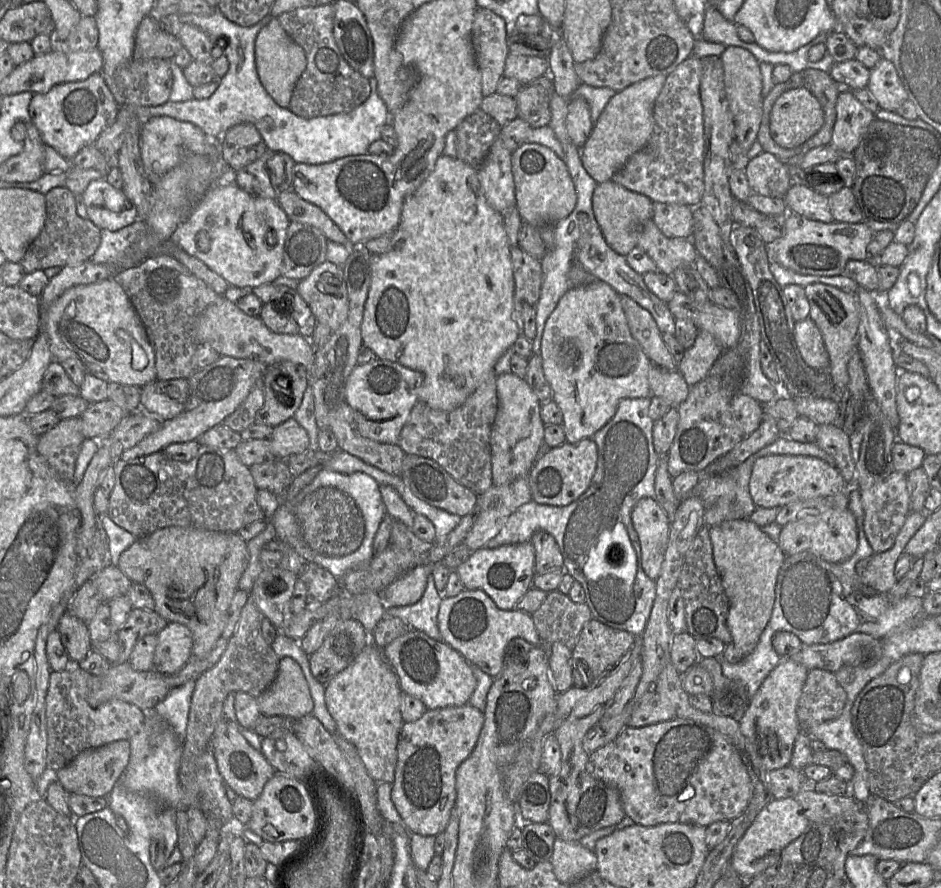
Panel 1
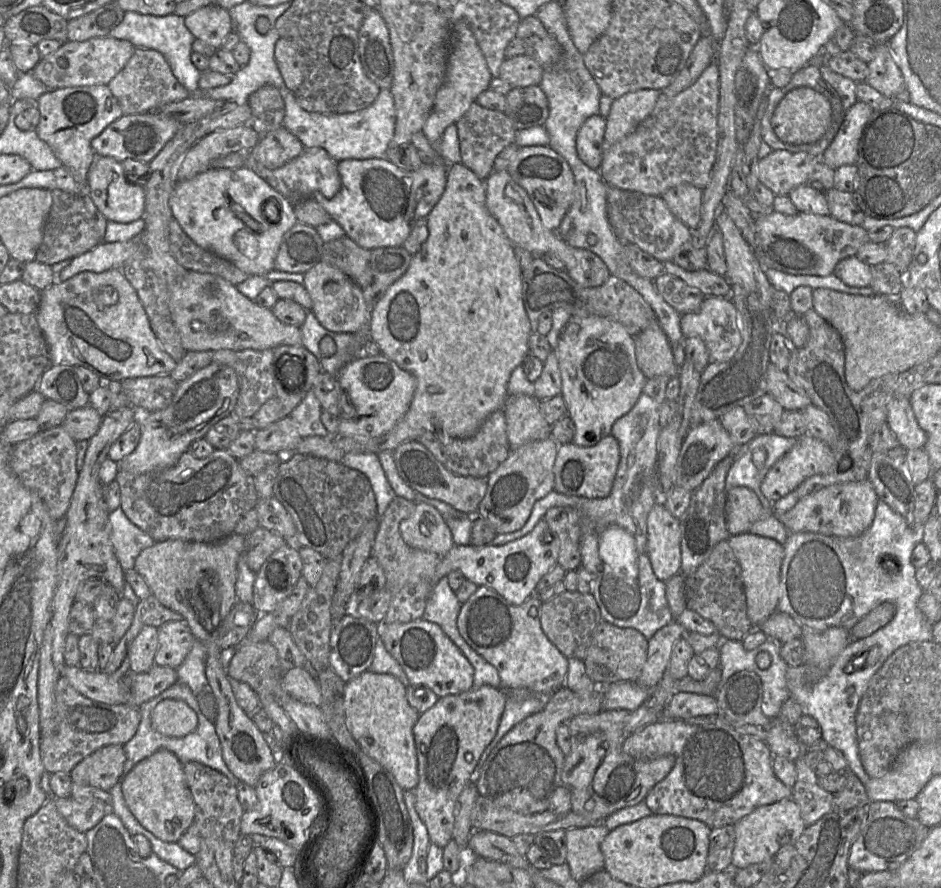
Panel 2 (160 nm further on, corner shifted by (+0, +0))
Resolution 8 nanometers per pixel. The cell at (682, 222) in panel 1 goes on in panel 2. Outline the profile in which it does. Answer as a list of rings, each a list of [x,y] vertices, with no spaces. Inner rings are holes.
[[[683,183],[661,195],[673,215],[691,231],[697,229],[701,219],[703,190]]]

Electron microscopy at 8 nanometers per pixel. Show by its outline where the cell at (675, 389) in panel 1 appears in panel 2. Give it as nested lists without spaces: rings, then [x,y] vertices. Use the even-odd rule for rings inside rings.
[[[657,320],[639,333],[634,343],[638,368],[646,379],[678,375],[670,341]]]

